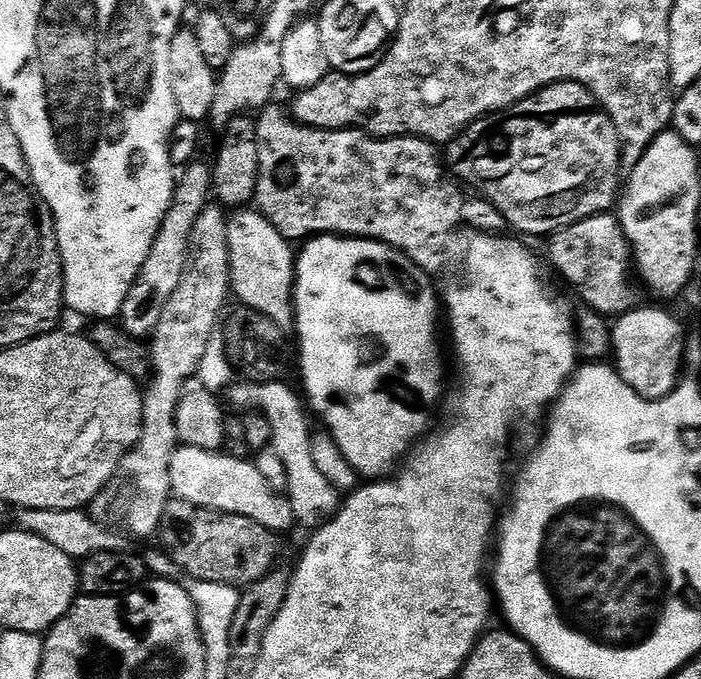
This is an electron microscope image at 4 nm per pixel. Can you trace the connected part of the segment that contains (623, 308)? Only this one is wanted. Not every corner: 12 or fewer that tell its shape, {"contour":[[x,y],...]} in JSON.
{"contour":[[599,212],[547,237],[548,260],[591,311],[641,307],[632,247]]}

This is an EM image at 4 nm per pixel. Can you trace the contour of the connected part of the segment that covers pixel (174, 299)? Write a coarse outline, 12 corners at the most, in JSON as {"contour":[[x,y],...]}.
{"contour":[[210,202],[150,337],[140,437],[90,505],[153,535],[173,495],[176,406],[230,300],[227,219]]}

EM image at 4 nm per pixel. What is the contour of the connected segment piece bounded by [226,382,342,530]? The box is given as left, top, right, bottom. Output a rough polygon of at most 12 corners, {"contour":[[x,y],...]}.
{"contour":[[284,382],[233,383],[234,407],[270,422],[296,524],[319,528],[342,496],[314,466],[305,401]]}

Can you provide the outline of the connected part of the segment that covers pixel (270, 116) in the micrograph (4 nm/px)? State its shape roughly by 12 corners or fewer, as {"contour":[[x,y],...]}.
{"contour":[[265,105],[254,204],[288,241],[377,240],[444,268],[506,221],[421,136]]}

